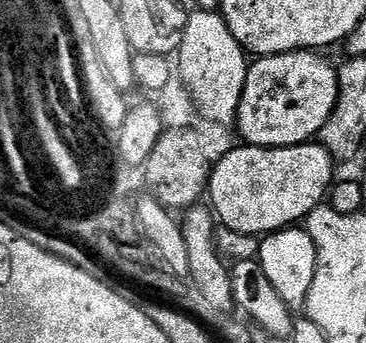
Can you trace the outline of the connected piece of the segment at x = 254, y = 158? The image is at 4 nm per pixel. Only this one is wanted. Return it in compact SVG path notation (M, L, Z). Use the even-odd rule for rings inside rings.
M320 142L296 144L290 148L240 147L231 149L218 164L216 161L209 173L207 200L210 200L208 203L222 225L238 231L239 234L261 238L268 233L278 232L304 221L314 210L322 207L335 180L335 158Z

